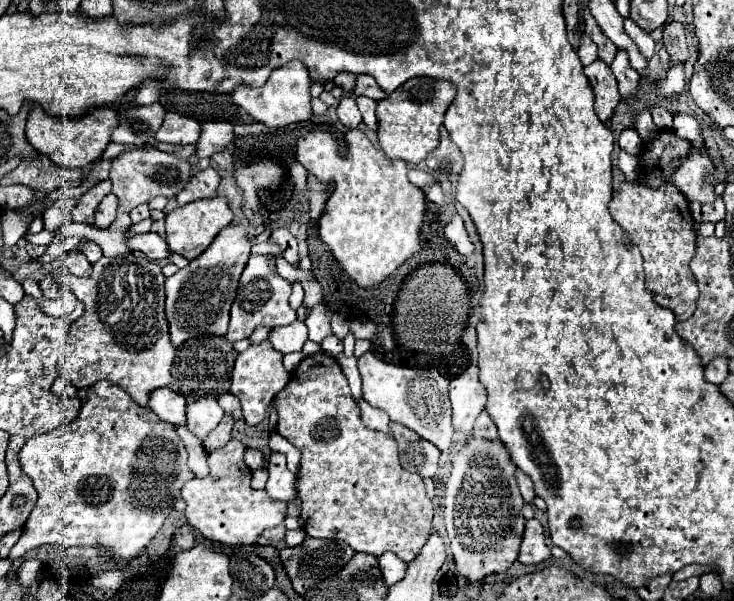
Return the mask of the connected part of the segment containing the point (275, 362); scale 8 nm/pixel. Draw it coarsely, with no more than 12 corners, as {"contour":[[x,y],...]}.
{"contour":[[270,341],[236,357],[230,393],[258,425],[290,381]]}

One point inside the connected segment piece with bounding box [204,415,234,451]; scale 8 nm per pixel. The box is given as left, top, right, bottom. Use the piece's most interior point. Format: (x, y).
(220, 436)

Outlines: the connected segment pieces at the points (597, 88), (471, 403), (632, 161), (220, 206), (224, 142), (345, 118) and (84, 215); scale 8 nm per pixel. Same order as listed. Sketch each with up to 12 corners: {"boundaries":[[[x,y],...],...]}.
{"boundaries":[[[604,61],[584,69],[594,111],[606,123],[620,103],[616,79]],[[478,365],[450,381],[454,429],[472,433],[486,405]],[[623,150],[618,158],[625,179],[637,182],[638,158]],[[224,197],[166,215],[172,253],[196,259],[234,215]],[[204,121],[196,157],[212,157],[234,143],[226,121]],[[354,97],[338,103],[338,119],[344,127],[356,129],[362,117]],[[100,181],[80,197],[72,221],[94,225],[98,203],[112,181]]]}

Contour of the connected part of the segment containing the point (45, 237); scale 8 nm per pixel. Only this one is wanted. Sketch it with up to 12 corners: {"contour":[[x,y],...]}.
{"contour":[[58,231],[28,233],[26,241],[34,245],[50,245]]}

